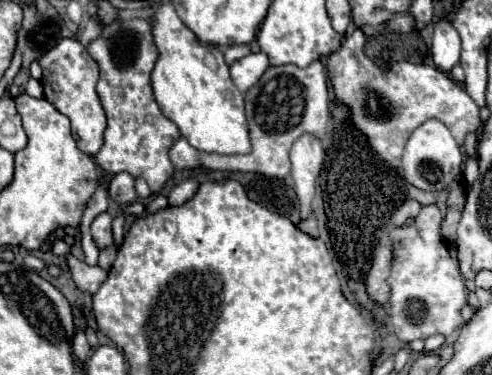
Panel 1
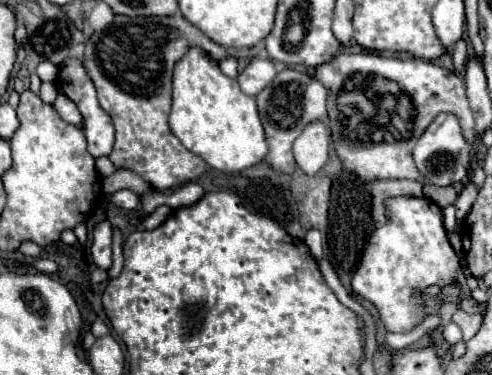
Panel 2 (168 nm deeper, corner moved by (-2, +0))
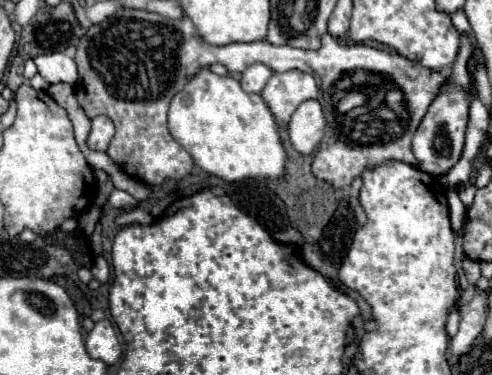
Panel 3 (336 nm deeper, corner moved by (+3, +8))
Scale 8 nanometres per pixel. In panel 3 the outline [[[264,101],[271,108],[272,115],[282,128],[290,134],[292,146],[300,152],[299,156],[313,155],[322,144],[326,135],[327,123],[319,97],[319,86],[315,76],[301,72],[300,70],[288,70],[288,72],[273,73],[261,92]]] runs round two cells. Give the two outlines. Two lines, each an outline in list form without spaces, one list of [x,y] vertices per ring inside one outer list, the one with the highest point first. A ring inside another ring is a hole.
[[[288,70],[273,73],[261,96],[271,108],[275,120],[286,129],[290,117],[302,102],[319,97],[319,86],[312,74]]]
[[[310,99],[302,102],[294,114],[290,117],[289,123],[285,129],[290,134],[290,142],[292,146],[300,152],[299,156],[313,155],[318,148],[318,145],[322,144],[323,137],[326,135],[327,123],[325,115],[323,114],[323,108],[320,101],[317,99]]]

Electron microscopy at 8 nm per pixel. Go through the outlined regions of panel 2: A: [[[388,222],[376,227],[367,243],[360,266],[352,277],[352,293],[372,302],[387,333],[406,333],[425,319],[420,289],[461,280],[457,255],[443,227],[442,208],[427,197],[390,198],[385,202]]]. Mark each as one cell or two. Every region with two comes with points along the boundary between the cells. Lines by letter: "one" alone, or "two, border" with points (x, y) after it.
A: one

